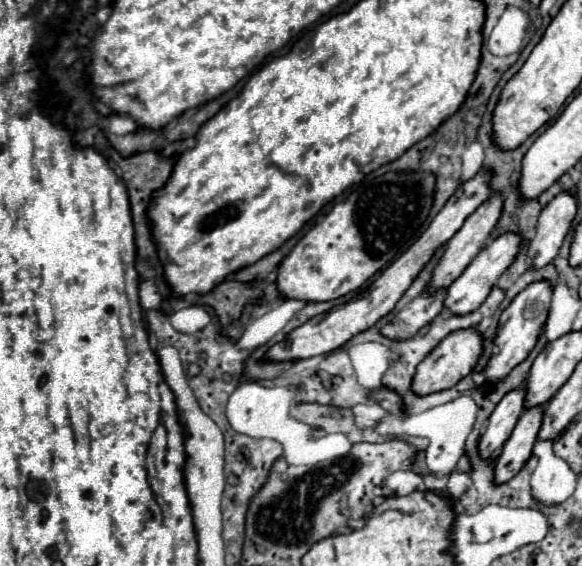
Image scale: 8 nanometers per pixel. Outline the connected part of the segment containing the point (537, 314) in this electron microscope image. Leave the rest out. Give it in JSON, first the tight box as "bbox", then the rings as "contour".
{"bbox":[485,279,553,385],"contour":[[[539,279],[533,281],[531,285],[527,285],[513,301],[507,309],[503,309],[501,319],[499,319],[499,329],[497,329],[497,337],[493,339],[493,343],[499,347],[499,355],[495,355],[487,367],[485,367],[485,375],[487,375],[487,383],[493,385],[499,379],[503,379],[517,363],[521,363],[529,351],[535,347],[541,331],[543,331],[543,323],[547,321],[549,315],[549,307],[551,307],[551,295],[553,295],[553,287],[547,279]]]}

